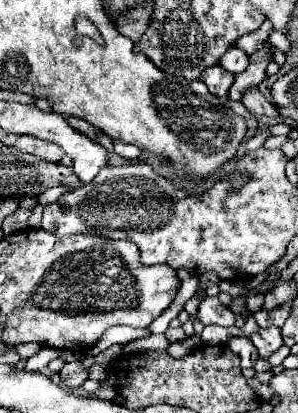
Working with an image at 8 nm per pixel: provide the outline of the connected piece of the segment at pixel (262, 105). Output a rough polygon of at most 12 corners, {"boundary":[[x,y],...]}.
{"boundary":[[256,86],[246,90],[240,102],[252,114],[278,116],[278,110]]}

